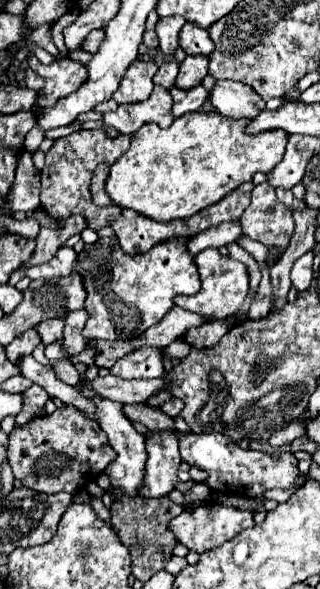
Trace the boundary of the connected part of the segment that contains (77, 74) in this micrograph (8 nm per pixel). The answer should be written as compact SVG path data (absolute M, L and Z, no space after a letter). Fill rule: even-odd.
M30 58L30 60L32 64L36 64L32 66L32 70L46 80L44 88L38 94L38 102L40 102L38 106L54 104L58 98L75 92L86 80L87 72L84 64L68 60L62 66L56 66L56 74L54 74L54 64L40 66L36 58Z

